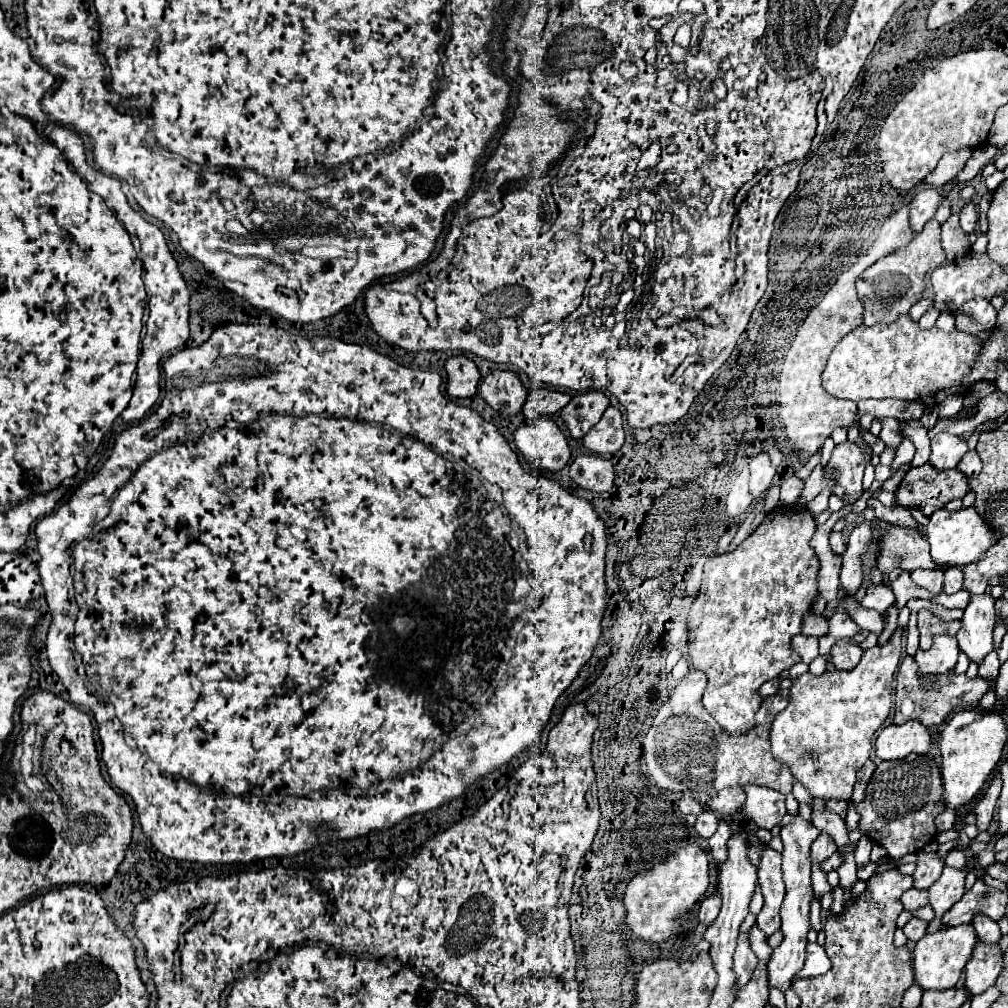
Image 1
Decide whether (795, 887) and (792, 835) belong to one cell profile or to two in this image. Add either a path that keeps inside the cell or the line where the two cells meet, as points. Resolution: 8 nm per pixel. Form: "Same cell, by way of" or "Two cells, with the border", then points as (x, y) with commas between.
Same cell, by way of (796, 861)

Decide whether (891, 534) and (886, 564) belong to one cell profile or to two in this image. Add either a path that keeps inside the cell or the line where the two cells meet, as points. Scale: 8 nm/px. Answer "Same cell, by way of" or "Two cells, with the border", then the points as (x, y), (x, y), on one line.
Same cell, by way of (893, 550)

